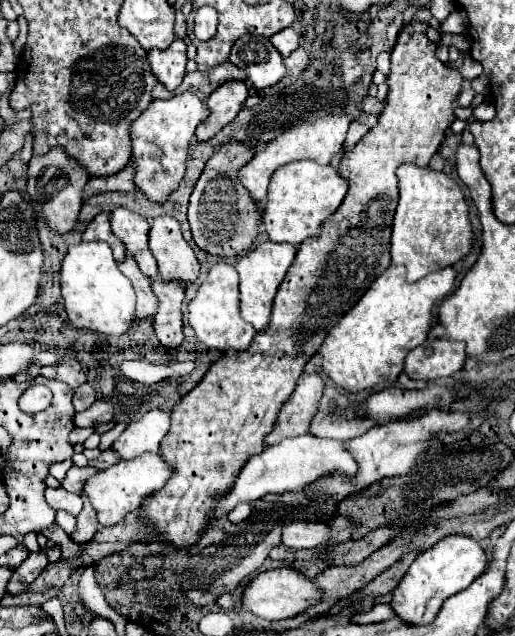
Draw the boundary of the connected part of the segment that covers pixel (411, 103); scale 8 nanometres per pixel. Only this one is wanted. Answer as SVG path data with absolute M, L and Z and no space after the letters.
M411 20L399 32L397 44L391 52L391 70L387 76L387 108L381 112L377 126L371 128L353 150L345 152L337 172L349 182L349 192L341 208L333 216L329 216L329 220L325 220L325 226L321 226L321 236L309 238L297 248L297 256L275 296L269 328L257 332L257 336L253 338L253 346L247 352L233 352L219 358L207 370L203 380L187 396L183 396L179 404L175 404L171 412L171 430L161 446L161 456L167 464L171 464L175 472L165 482L165 486L153 496L147 496L139 508L141 530L153 530L157 534L153 538L155 542L169 544L175 550L189 550L201 540L201 534L211 522L209 508L213 508L213 496L217 496L217 492L225 492L225 488L233 484L237 472L241 472L249 456L263 452L263 438L273 430L281 404L285 404L285 400L289 400L289 396L293 394L293 388L301 376L301 368L309 360L305 356L307 346L311 346L311 350L317 348L325 340L331 326L349 308L357 304L357 300L373 284L375 268L377 276L381 276L391 266L391 222L399 198L395 170L403 162L411 162L417 166L429 164L431 156L437 152L439 144L445 138L447 126L451 126L451 122L455 120L453 108L463 82L457 70L449 70L443 62L435 58L435 48L419 48L421 42L429 42L419 40L419 26L429 24L421 20Z

